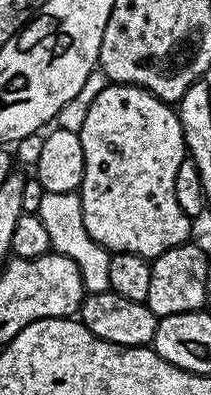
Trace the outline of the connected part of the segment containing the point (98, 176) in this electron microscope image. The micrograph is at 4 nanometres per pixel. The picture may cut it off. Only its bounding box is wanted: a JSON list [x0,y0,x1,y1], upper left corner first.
[78,83,192,261]

